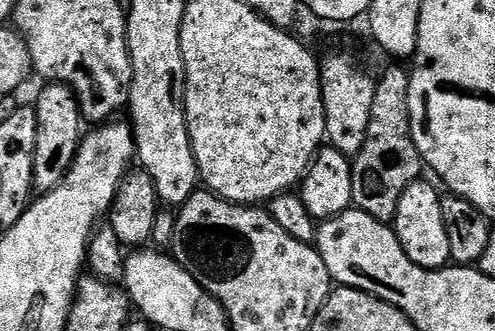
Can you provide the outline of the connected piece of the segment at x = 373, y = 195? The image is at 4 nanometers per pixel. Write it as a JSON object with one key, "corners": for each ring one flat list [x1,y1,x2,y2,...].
{"corners":[[393,63,382,77,376,78,375,103,371,103,371,123,367,126,367,143,363,143,363,151,352,158,353,174,351,175,351,195,353,205,375,219,389,223,397,213,399,199,411,183,422,180,423,162,415,147,415,139,411,135,411,119,409,118,409,73,401,70,400,64]]}

